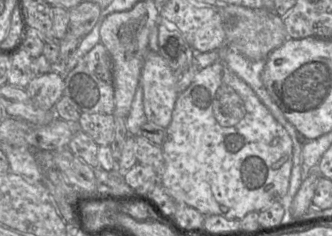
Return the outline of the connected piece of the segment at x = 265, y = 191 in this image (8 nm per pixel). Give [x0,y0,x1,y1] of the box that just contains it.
[160,62,292,220]

